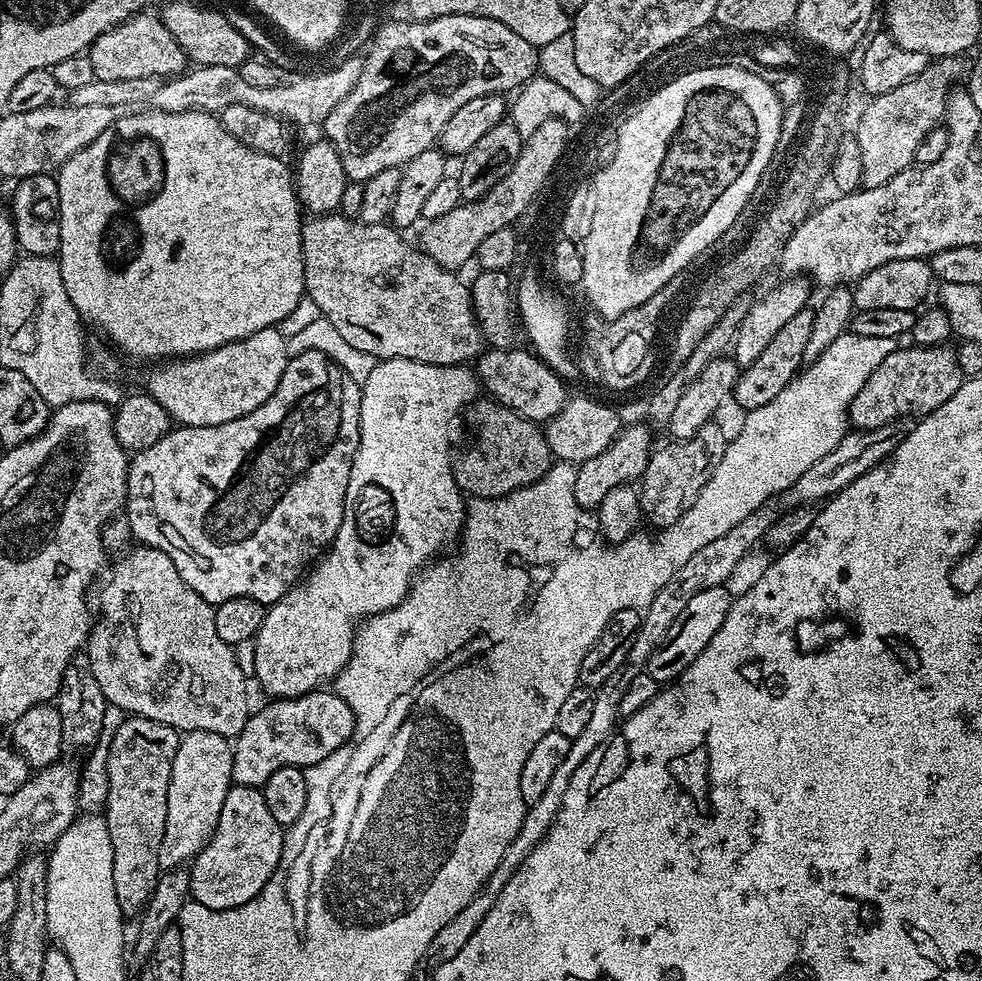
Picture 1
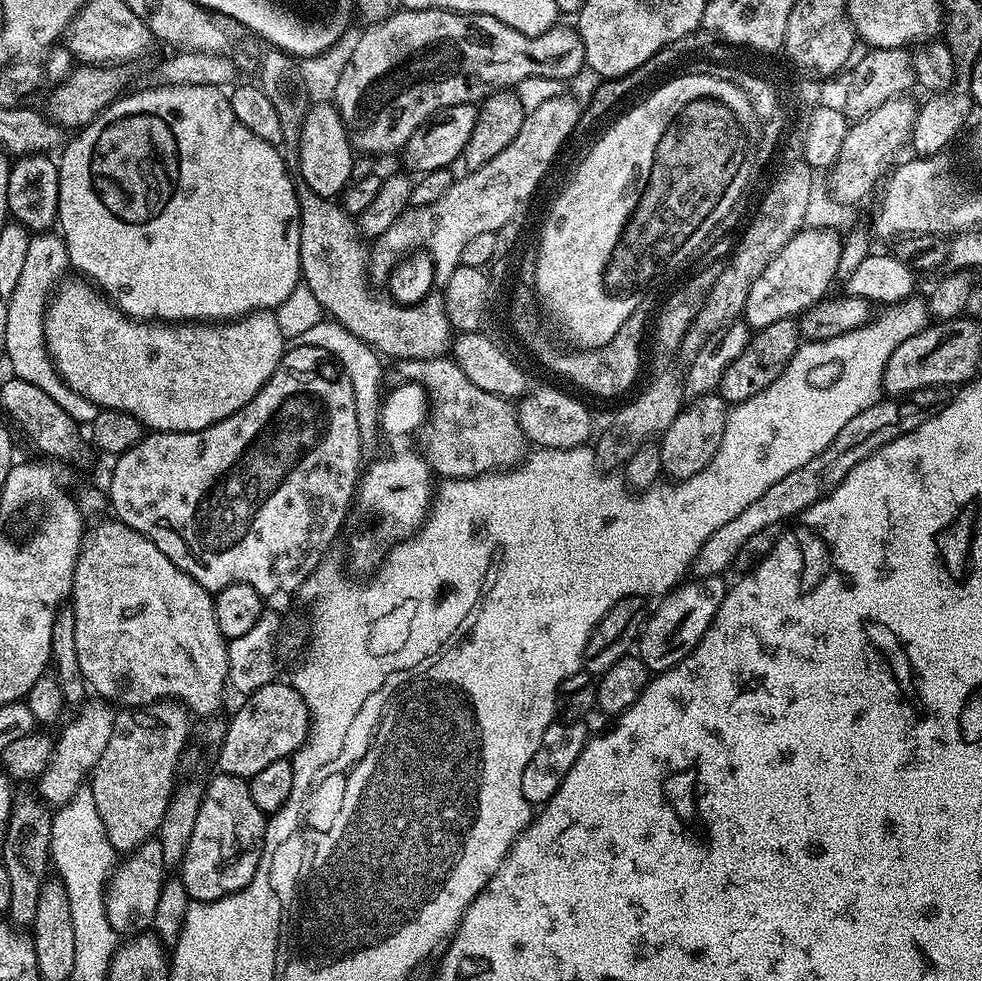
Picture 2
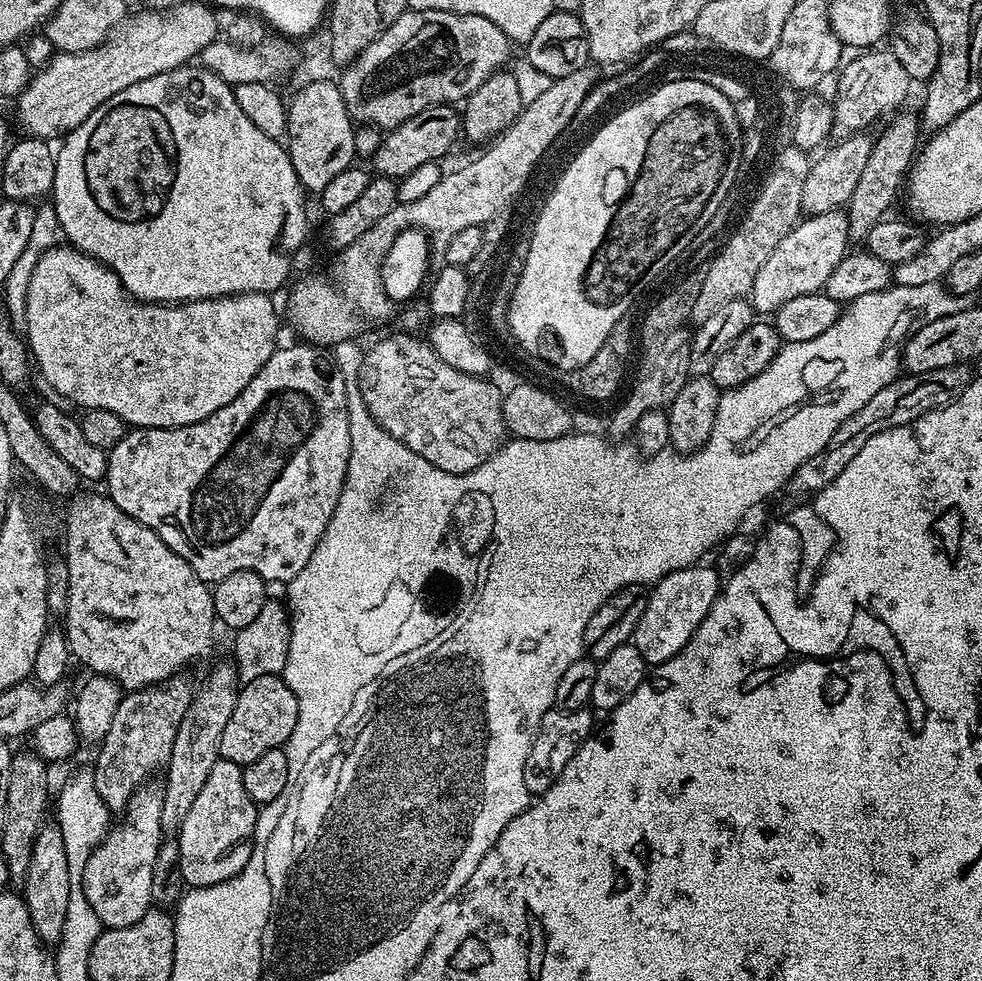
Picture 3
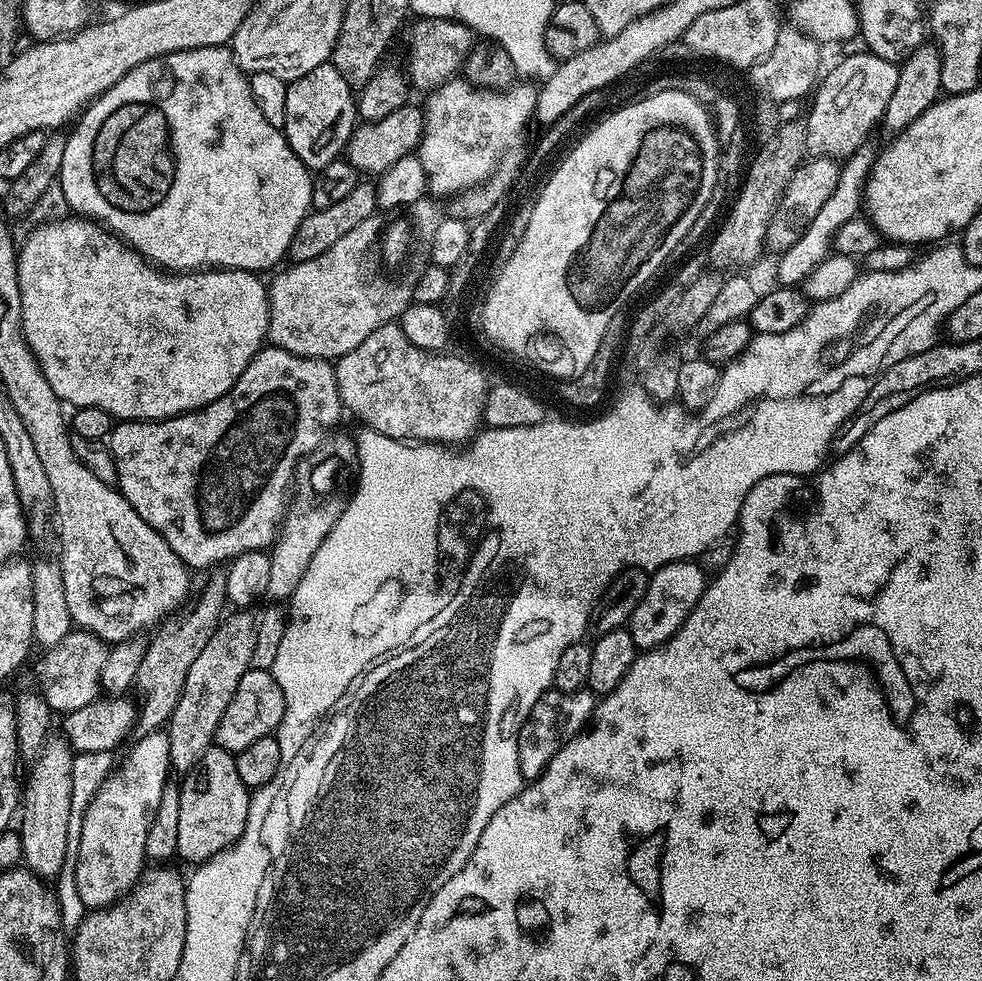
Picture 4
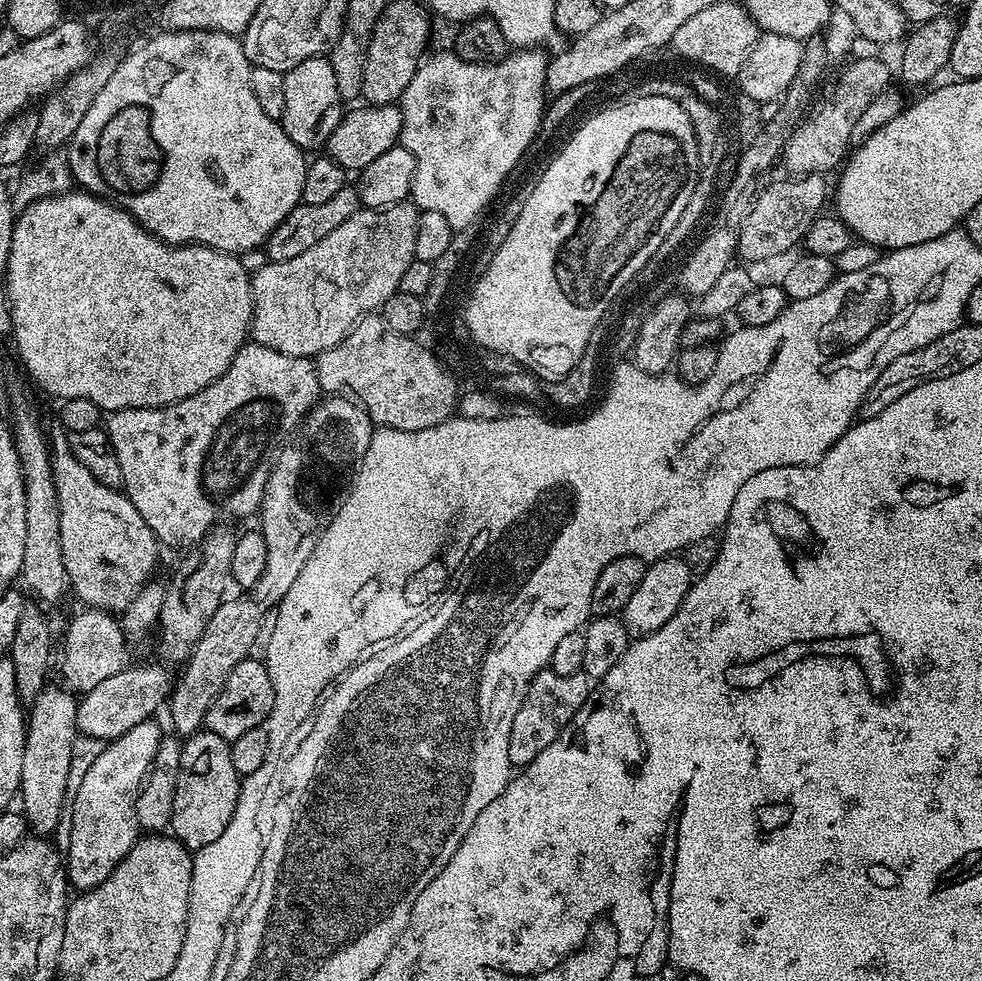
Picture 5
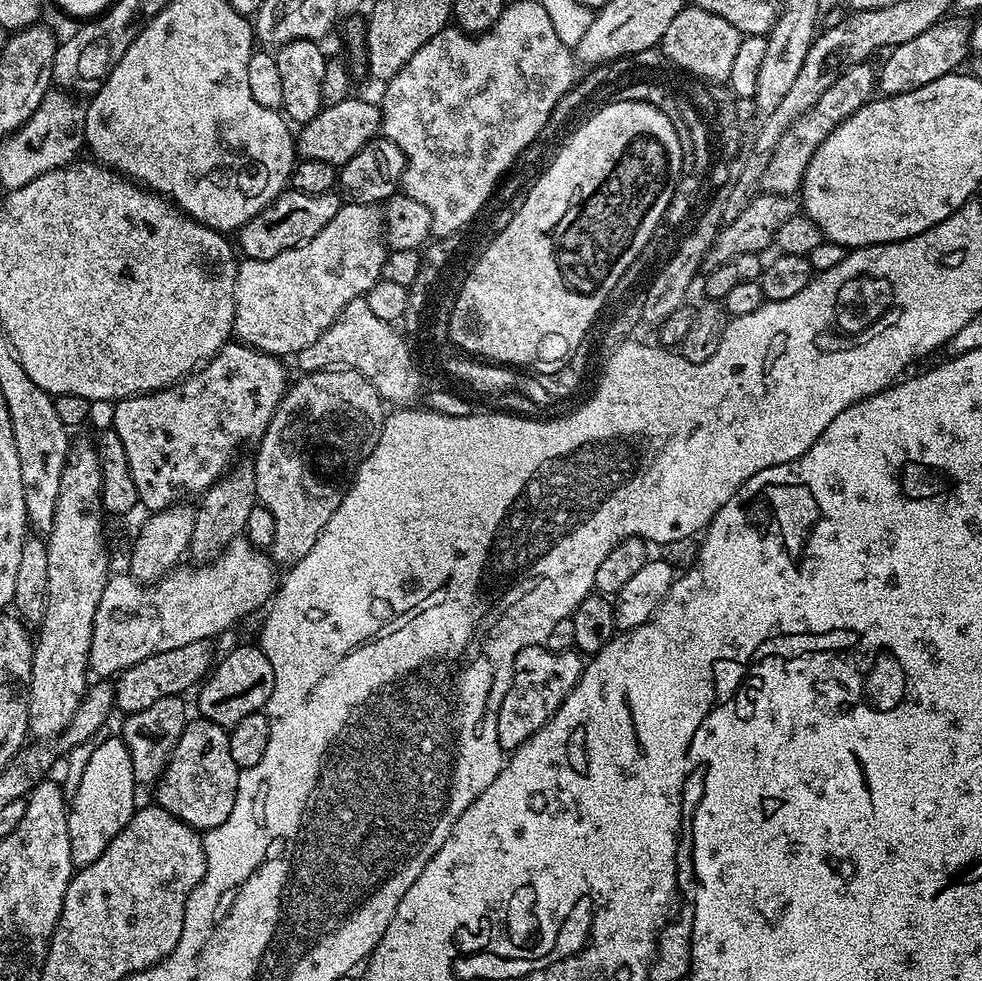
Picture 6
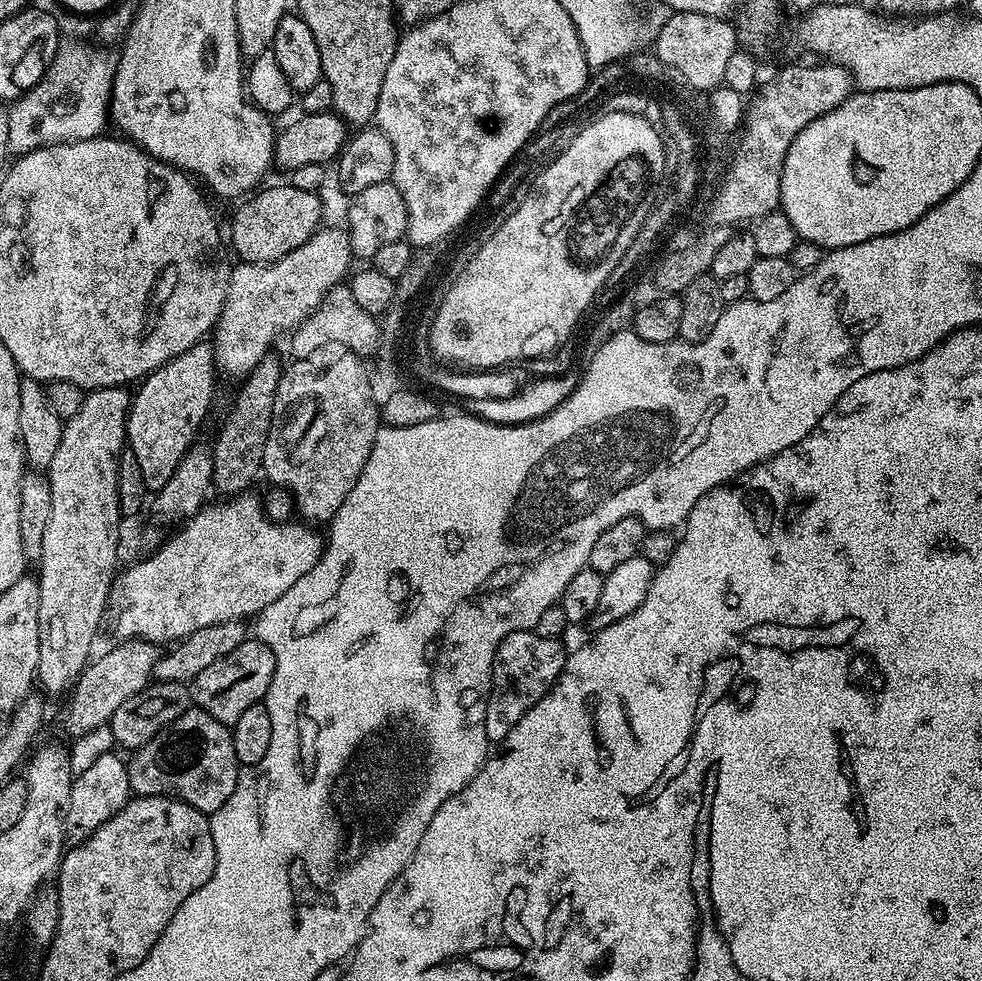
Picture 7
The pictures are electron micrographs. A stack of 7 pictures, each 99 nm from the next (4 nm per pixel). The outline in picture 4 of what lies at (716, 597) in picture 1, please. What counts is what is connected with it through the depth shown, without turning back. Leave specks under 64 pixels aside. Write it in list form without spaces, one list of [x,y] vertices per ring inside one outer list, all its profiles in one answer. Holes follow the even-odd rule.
[[[675,560],[657,568],[651,573],[646,586],[646,594],[642,594],[642,602],[628,619],[627,630],[634,638],[637,649],[647,650],[662,646],[686,622],[686,618],[698,606],[706,587],[706,573],[699,563],[692,560]]]

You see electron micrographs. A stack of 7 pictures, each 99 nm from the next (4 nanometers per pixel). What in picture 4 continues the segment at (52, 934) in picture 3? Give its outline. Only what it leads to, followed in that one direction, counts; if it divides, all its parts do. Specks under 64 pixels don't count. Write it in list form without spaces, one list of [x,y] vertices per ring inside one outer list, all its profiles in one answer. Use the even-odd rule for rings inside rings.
[[[49,743],[44,753],[40,755],[36,763],[31,767],[32,777],[28,780],[28,786],[22,790],[22,811],[18,816],[18,831],[22,842],[22,864],[33,875],[44,882],[52,882],[59,877],[62,866],[66,862],[66,837],[70,830],[70,794],[72,793],[72,758],[73,751],[67,743]]]

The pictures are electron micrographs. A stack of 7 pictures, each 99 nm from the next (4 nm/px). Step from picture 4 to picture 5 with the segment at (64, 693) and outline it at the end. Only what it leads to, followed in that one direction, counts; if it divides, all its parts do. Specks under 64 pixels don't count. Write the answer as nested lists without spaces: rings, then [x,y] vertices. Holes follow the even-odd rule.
[[[80,610],[68,624],[68,633],[64,636],[64,653],[59,653],[60,672],[64,675],[63,683],[73,693],[83,694],[94,690],[98,682],[110,678],[110,674],[118,674],[129,667],[128,648],[124,645],[126,632],[115,615],[103,610]]]

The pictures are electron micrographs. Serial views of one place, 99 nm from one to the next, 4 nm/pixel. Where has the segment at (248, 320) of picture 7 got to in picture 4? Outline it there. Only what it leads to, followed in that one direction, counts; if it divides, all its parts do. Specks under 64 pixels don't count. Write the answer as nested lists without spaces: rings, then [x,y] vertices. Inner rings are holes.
[[[379,215],[365,218],[359,226],[354,226],[354,230],[338,238],[330,250],[318,254],[318,258],[310,258],[310,262],[289,263],[285,272],[275,273],[277,276],[273,278],[272,284],[270,280],[268,288],[268,340],[275,347],[285,348],[290,354],[335,362],[341,356],[350,354],[354,346],[366,342],[374,330],[392,323],[388,319],[388,308],[412,303],[408,299],[408,284],[412,284],[412,276],[404,272],[397,284],[380,284],[379,274],[372,269],[372,252],[374,256],[382,233],[380,219]]]

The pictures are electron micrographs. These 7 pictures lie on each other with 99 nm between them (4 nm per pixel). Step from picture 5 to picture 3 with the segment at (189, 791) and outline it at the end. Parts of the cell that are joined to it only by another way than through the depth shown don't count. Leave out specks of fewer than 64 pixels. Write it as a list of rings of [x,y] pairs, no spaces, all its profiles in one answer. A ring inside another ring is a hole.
[[[223,758],[217,760],[214,770],[210,770],[207,775],[202,790],[191,803],[186,819],[182,821],[175,841],[180,855],[180,873],[188,888],[209,888],[218,882],[234,878],[244,869],[246,862],[250,862],[252,849],[249,844],[256,829],[258,805],[250,798],[250,794],[246,794],[246,786],[242,786],[243,773],[241,765]]]

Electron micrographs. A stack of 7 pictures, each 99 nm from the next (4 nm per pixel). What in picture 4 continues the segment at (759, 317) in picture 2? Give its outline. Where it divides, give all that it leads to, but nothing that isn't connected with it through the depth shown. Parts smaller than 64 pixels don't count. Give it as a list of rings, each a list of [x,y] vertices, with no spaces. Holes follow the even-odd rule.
[[[869,140],[858,146],[854,154],[847,157],[841,165],[838,184],[831,196],[821,207],[814,220],[803,232],[801,238],[790,248],[783,251],[777,259],[778,280],[784,286],[796,286],[803,283],[821,264],[828,255],[831,255],[837,232],[852,218],[859,215],[864,199],[864,187],[867,184],[868,175],[876,164],[879,155],[879,147],[876,148],[875,141]]]

